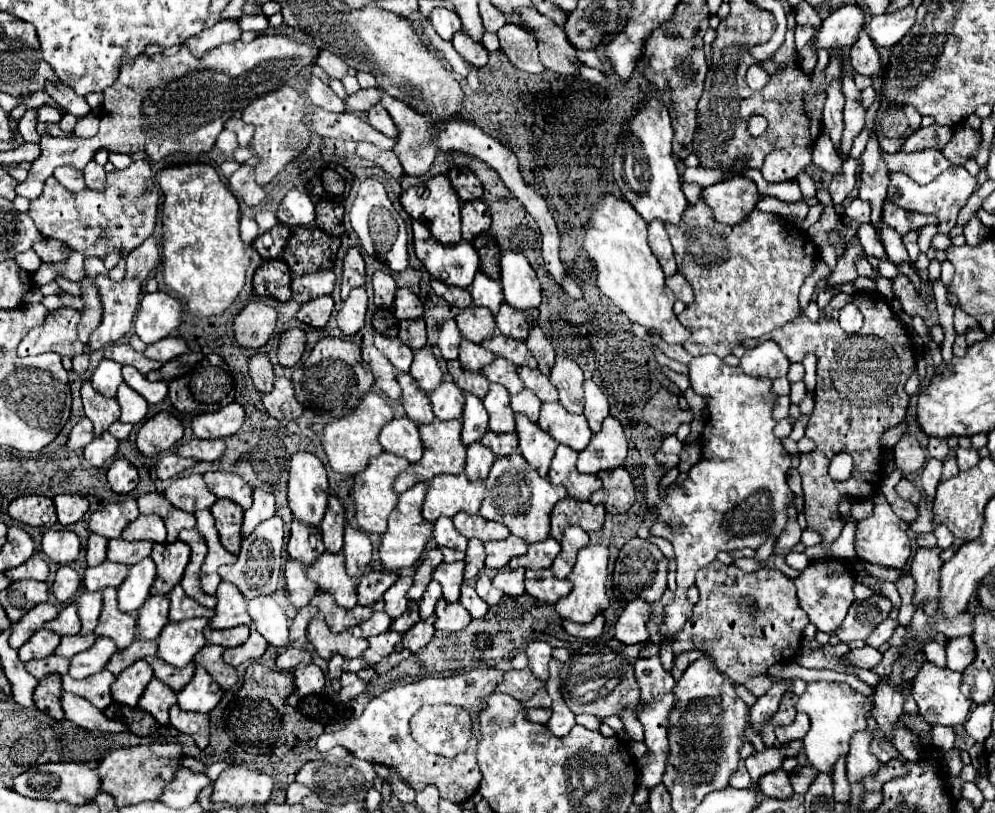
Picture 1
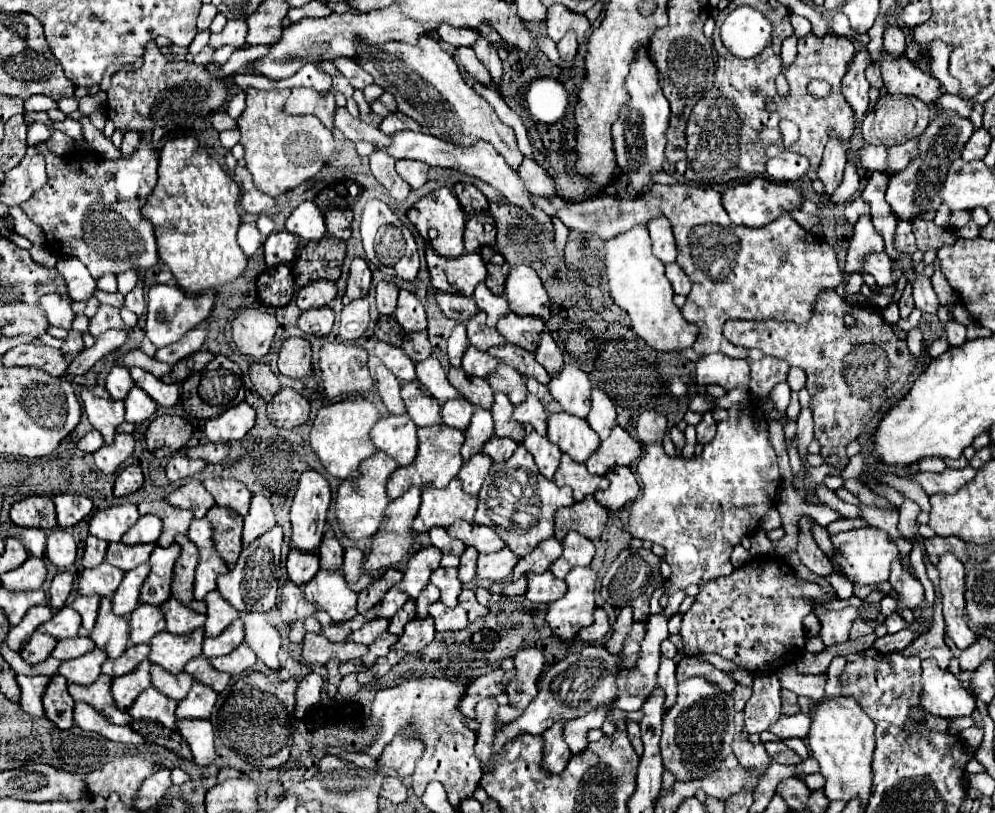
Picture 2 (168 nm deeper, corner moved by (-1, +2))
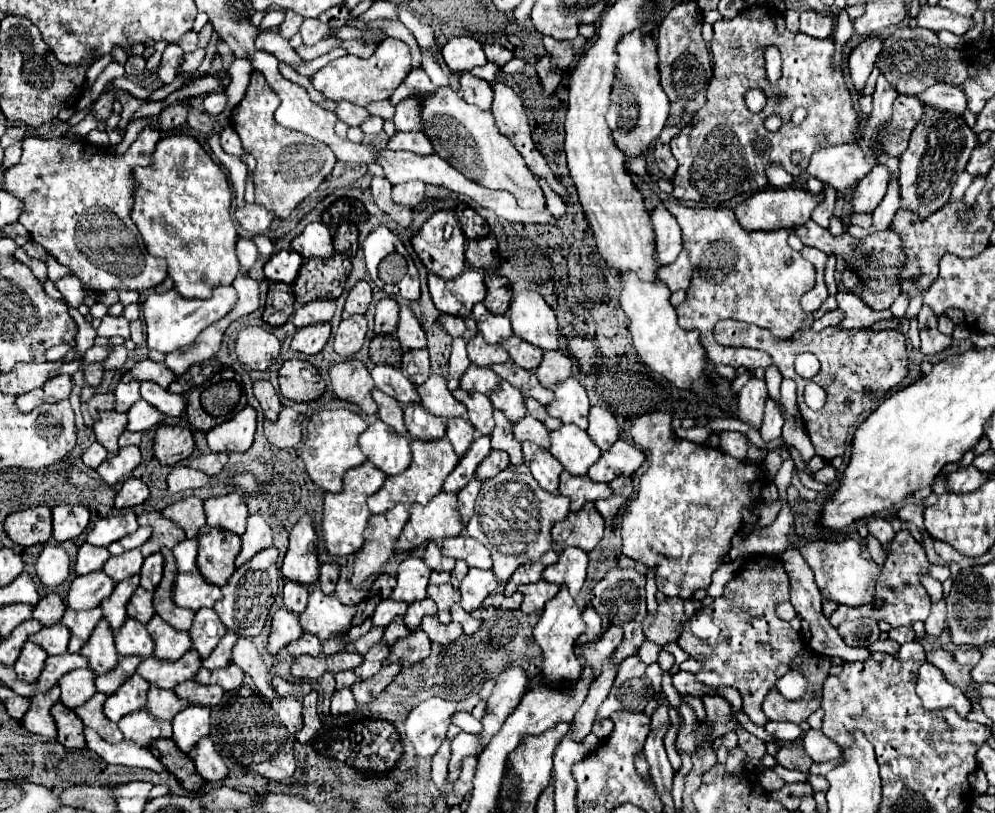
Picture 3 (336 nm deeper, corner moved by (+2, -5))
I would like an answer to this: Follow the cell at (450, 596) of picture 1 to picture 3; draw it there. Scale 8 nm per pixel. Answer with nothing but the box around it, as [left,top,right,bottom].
[427,583,461,623]

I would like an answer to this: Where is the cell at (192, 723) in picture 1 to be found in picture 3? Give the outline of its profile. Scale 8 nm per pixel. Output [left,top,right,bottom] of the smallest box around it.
[189,737,227,781]

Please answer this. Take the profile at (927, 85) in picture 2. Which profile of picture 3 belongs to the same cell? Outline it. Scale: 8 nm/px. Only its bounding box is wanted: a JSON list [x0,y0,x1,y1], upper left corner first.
[917,83,967,113]

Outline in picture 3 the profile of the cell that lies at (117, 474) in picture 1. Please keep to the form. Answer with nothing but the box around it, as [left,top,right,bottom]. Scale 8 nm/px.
[115,479,149,509]

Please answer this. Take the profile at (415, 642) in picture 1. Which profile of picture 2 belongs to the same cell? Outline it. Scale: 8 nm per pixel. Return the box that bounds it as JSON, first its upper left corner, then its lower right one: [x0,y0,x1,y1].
[398,616,436,652]

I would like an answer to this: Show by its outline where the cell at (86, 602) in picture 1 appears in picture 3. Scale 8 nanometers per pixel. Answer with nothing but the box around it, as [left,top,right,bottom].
[61,607,101,653]

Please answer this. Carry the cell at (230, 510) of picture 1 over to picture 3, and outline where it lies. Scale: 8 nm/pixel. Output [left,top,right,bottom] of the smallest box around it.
[199,527,241,585]

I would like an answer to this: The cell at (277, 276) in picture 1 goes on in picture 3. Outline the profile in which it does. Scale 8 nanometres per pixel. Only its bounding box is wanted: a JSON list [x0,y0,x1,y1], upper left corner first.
[263,281,295,327]

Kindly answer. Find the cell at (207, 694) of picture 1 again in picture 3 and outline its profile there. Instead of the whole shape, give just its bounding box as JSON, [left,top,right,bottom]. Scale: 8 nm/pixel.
[173,705,209,753]

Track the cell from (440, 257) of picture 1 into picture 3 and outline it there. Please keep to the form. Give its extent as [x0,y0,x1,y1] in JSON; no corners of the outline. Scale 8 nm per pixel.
[429,267,487,317]

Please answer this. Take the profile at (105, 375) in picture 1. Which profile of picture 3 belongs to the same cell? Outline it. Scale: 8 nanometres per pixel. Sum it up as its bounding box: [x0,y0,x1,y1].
[115,381,141,411]

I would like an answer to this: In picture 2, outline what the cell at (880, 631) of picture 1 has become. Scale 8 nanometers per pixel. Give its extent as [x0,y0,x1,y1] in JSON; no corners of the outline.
[886,614,908,634]

